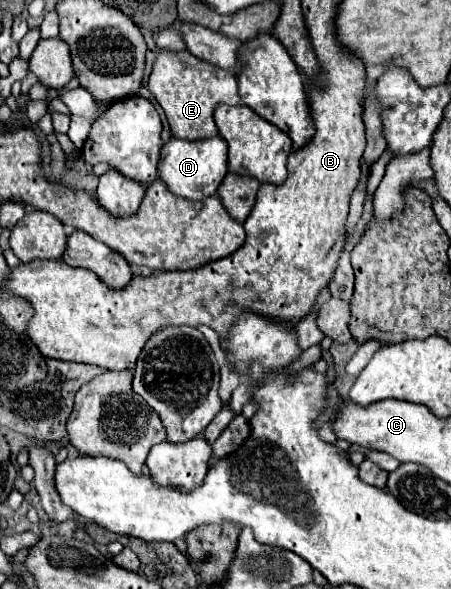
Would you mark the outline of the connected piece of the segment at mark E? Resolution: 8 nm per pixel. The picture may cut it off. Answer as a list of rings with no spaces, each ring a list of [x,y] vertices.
[[[167,48],[157,50],[153,72],[149,76],[149,90],[165,110],[173,138],[183,140],[205,140],[209,136],[215,136],[217,134],[217,126],[213,122],[215,106],[241,104],[235,74],[205,62],[187,50],[183,52],[173,52]]]

